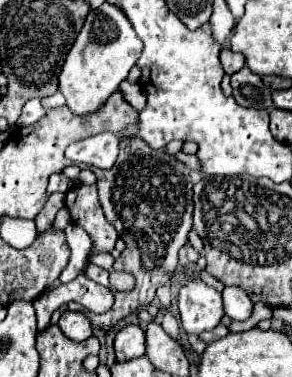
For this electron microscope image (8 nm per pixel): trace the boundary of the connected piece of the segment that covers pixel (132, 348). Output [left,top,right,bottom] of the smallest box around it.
[113,325,145,361]

